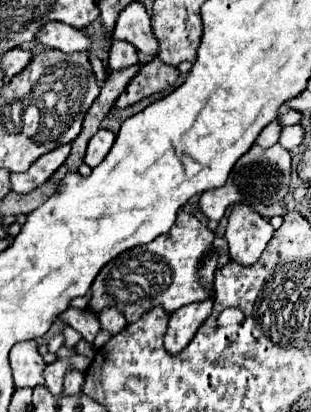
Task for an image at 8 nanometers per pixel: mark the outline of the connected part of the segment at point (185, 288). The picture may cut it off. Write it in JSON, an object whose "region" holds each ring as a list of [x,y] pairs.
{"region":[[[179,212],[173,228],[165,236],[157,236],[153,244],[145,244],[141,248],[133,248],[123,256],[111,260],[99,274],[91,286],[93,298],[89,310],[99,314],[101,308],[115,306],[127,316],[127,322],[137,322],[149,308],[163,306],[167,314],[179,310],[191,302],[203,302],[213,298],[209,288],[203,288],[199,280],[199,268],[203,256],[207,256],[213,246],[215,234],[203,226],[195,216],[187,212]]]}

